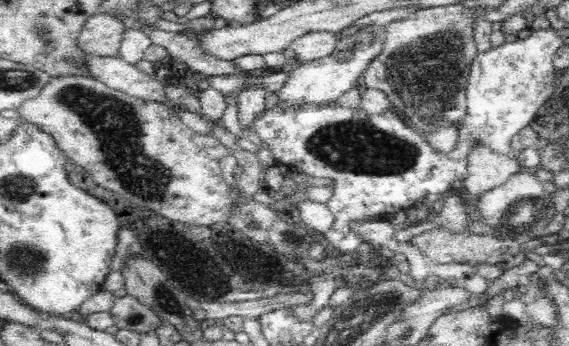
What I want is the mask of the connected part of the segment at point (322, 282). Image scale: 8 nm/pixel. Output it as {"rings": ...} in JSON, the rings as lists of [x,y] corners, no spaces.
{"rings":[[[321,273],[310,278],[308,283],[311,291],[313,291],[313,299],[307,306],[288,307],[288,310],[298,318],[309,322],[312,320],[314,314],[322,309],[323,306],[328,305],[329,297],[332,295],[336,287],[336,278],[334,274]]]}

